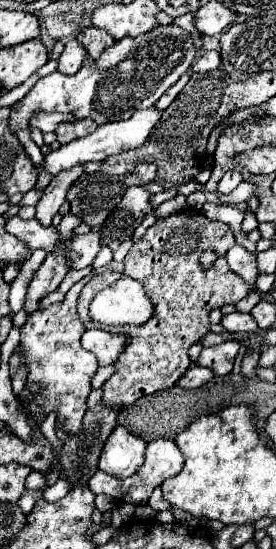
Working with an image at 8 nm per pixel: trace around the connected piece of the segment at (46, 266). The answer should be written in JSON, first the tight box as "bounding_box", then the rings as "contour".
{"bounding_box":[24,253,70,313],"contour":[[[50,253],[40,269],[34,273],[26,297],[24,297],[24,311],[34,313],[40,309],[40,299],[44,299],[48,293],[56,291],[58,285],[62,283],[64,275],[68,273],[70,265],[64,261],[64,257],[58,257],[56,253]]]}

